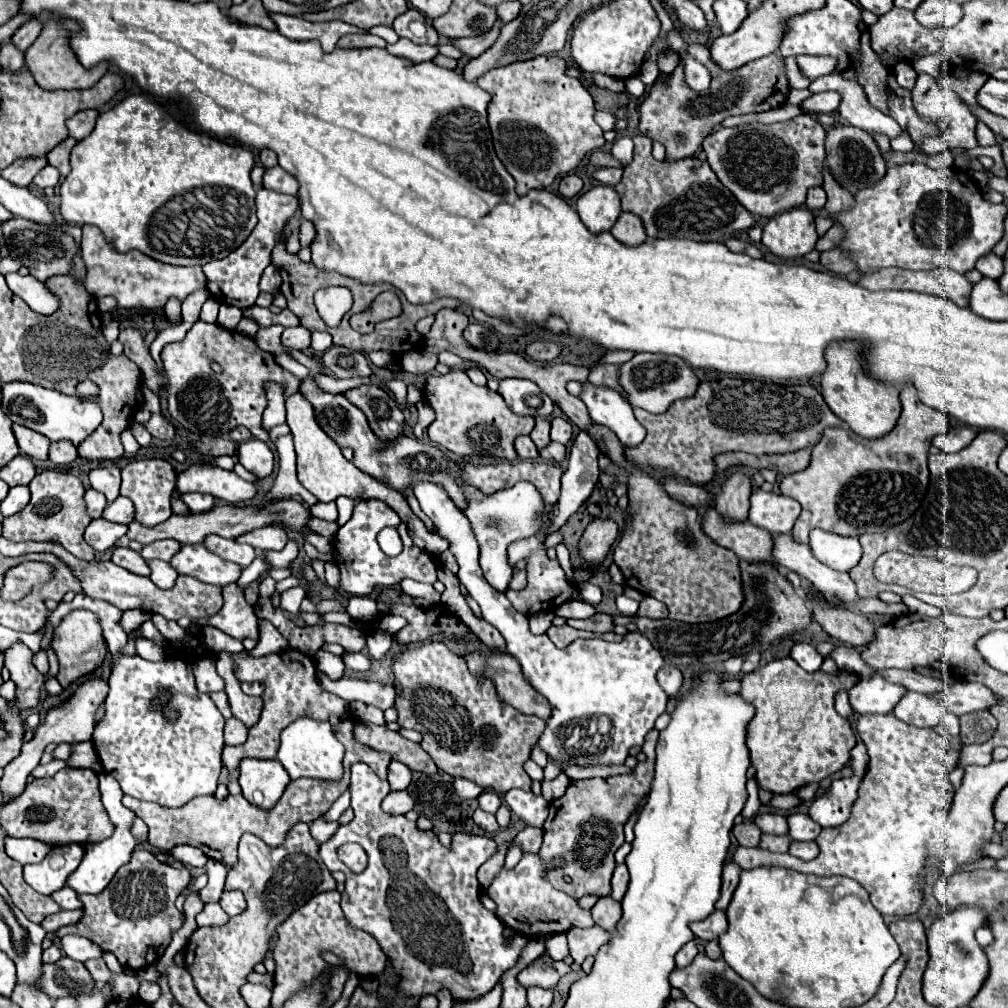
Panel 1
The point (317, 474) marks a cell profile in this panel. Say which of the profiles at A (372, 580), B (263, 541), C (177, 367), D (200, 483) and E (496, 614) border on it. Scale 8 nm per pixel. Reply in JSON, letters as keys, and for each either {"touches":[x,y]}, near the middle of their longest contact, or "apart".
{"A":{"touches":[402,521]},"B":"apart","C":{"touches":[291,394]},"D":"apart","E":{"touches":[443,538]}}

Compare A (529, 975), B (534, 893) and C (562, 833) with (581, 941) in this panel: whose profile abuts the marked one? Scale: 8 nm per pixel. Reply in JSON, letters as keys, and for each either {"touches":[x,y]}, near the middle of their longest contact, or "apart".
{"A":"apart","B":{"touches":[579,927]},"C":{"touches":[603,928]}}

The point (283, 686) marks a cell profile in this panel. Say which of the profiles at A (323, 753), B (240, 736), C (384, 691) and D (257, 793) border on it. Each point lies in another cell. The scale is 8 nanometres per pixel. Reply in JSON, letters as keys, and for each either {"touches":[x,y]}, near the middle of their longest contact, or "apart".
{"A":{"touches":[291,723]},"B":{"touches":[239,744]},"C":{"touches":[329,691]},"D":{"touches":[255,758]}}

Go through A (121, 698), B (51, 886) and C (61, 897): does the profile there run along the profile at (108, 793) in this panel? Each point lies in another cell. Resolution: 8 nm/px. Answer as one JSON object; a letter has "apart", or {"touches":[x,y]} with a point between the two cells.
{"A":{"touches":[115,780]},"B":{"touches":[76,868]},"C":{"touches":[72,889]}}

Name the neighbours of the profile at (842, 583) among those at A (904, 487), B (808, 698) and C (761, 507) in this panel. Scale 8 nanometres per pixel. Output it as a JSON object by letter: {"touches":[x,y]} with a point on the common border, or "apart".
{"A":{"touches":[798,540]},"B":"apart","C":{"touches":[781,533]}}

